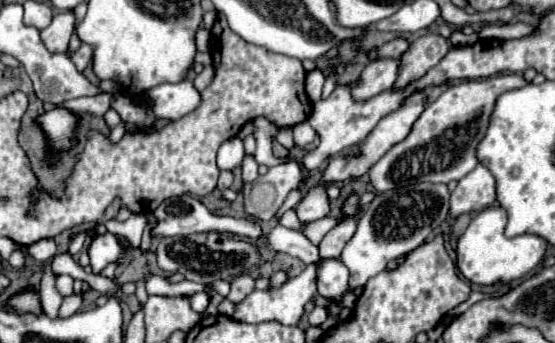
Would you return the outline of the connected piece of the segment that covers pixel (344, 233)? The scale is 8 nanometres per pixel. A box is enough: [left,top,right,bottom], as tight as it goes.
[319,195,359,259]

